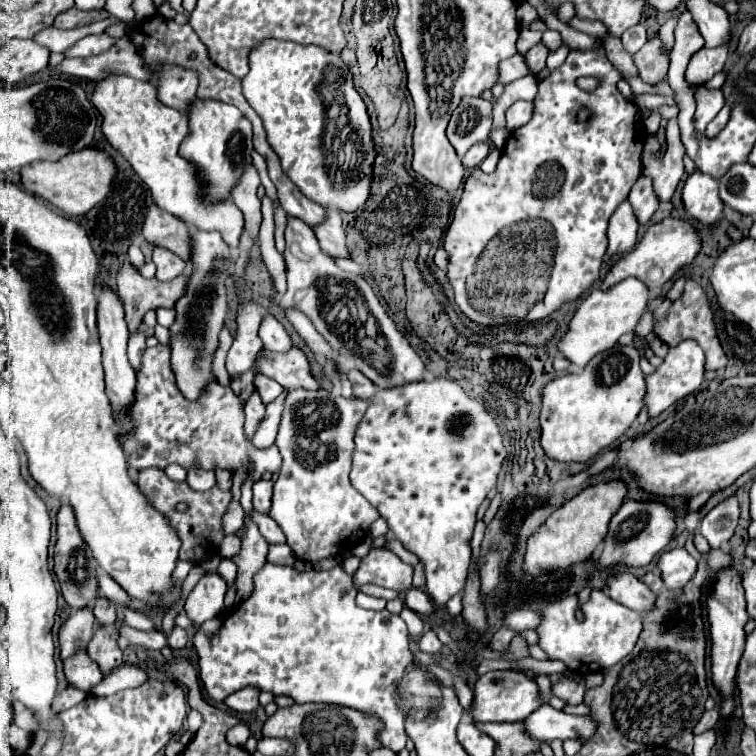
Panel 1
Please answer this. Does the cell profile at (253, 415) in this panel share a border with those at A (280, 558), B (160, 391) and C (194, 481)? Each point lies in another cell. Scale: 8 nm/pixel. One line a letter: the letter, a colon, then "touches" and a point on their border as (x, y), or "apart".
A: apart
B: touches (243, 425)
C: apart

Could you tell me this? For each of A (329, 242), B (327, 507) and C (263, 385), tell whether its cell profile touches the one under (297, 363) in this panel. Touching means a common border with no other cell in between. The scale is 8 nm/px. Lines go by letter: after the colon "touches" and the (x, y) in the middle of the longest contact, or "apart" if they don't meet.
A: apart
B: touches (301, 388)
C: touches (272, 378)

